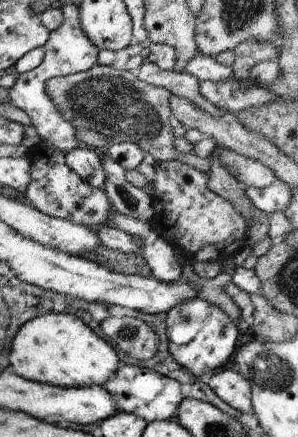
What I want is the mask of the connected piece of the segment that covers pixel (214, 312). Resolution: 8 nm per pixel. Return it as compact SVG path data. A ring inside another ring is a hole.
M193 298L173 306L166 314L167 348L173 360L188 368L198 379L206 379L211 373L223 369L227 360L235 354L239 330L233 320L215 304L201 298Z

